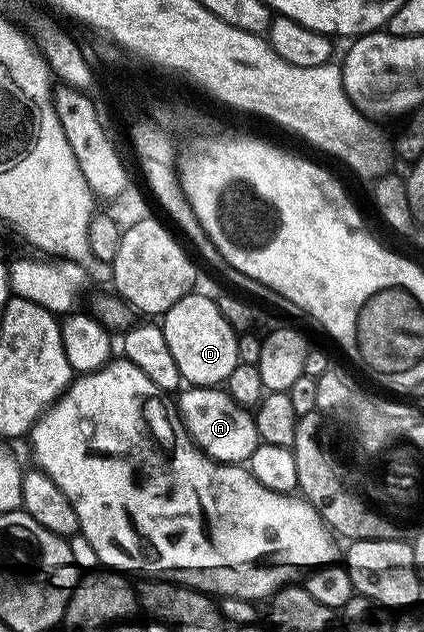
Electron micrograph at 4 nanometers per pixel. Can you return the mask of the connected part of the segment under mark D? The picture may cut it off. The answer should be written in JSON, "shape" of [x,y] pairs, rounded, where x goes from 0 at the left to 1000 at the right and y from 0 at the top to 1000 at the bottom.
{"shape":[[[453,462],[417,475],[417,481],[382,498],[380,521],[399,557],[408,557],[408,570],[417,570],[417,582],[427,582],[434,606],[460,614],[507,614],[533,606],[566,576],[559,524],[521,500],[505,470],[486,472],[469,464]]]}

